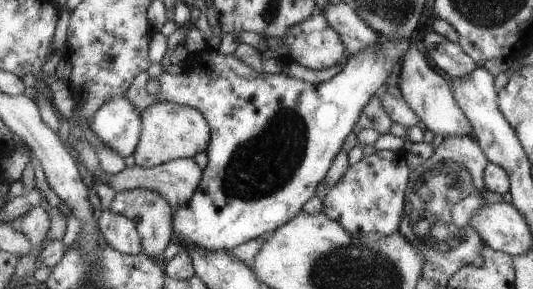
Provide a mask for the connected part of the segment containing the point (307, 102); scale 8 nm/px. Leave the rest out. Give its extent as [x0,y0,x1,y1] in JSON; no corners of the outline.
[122,35,413,251]

